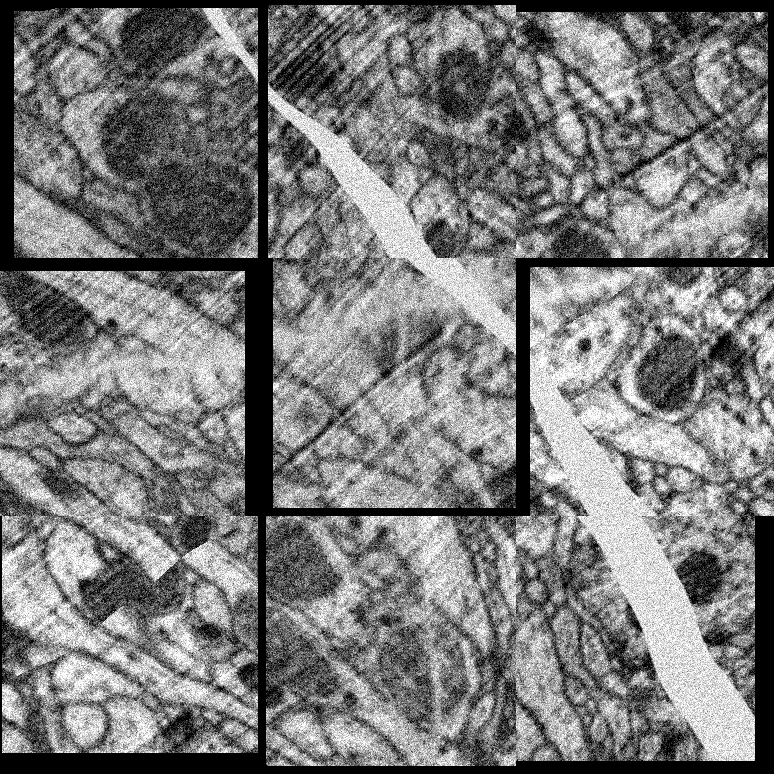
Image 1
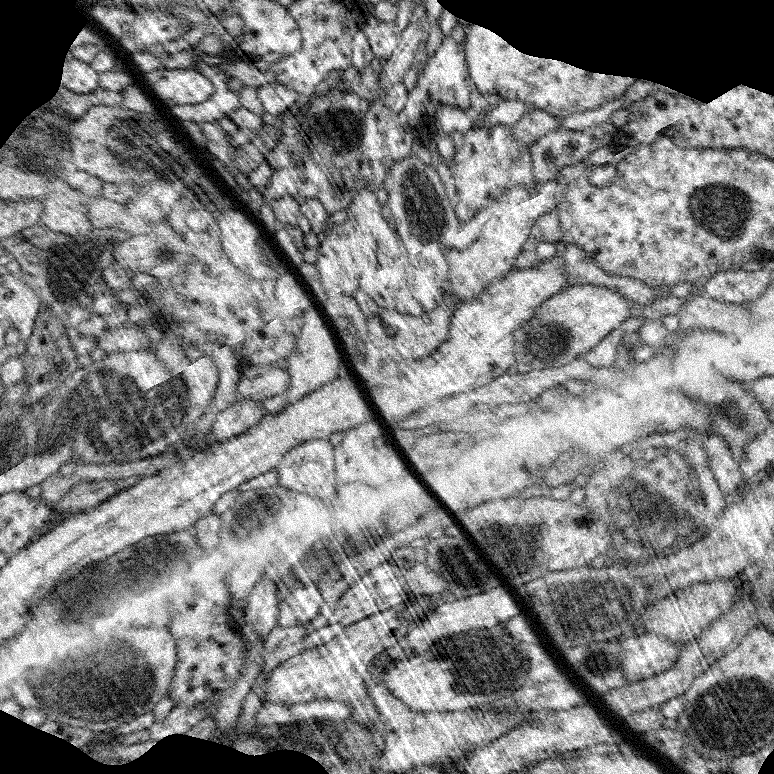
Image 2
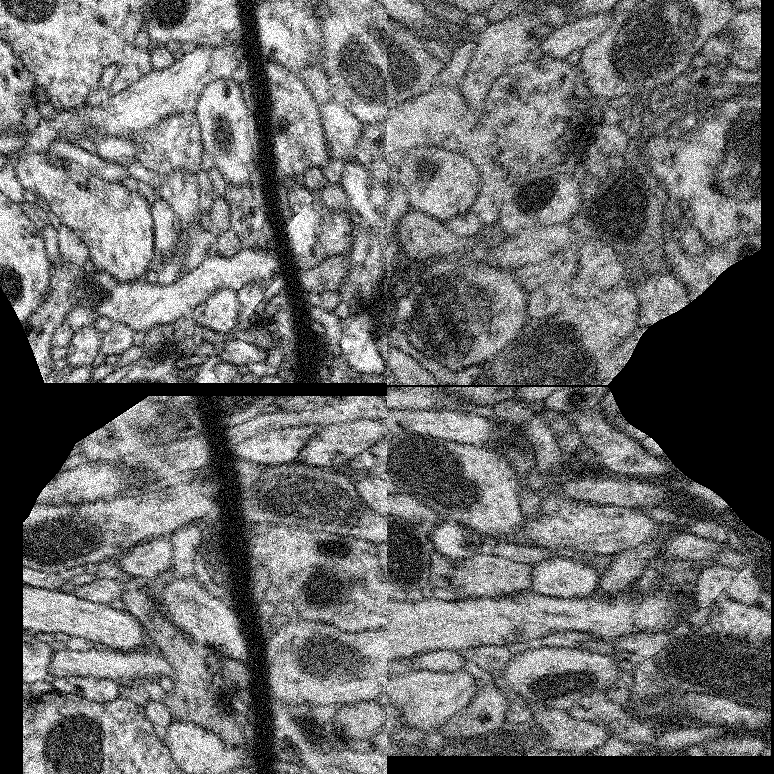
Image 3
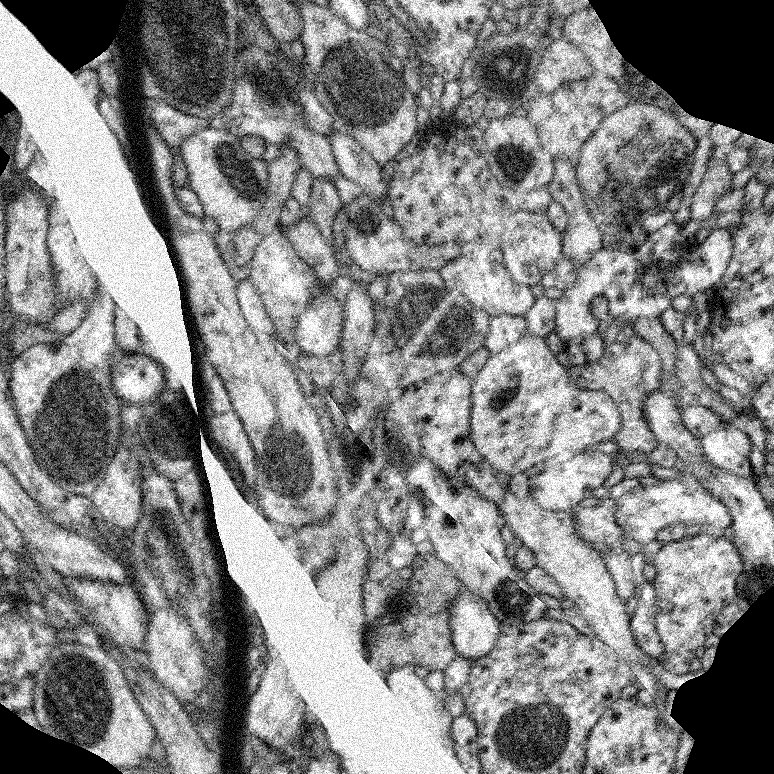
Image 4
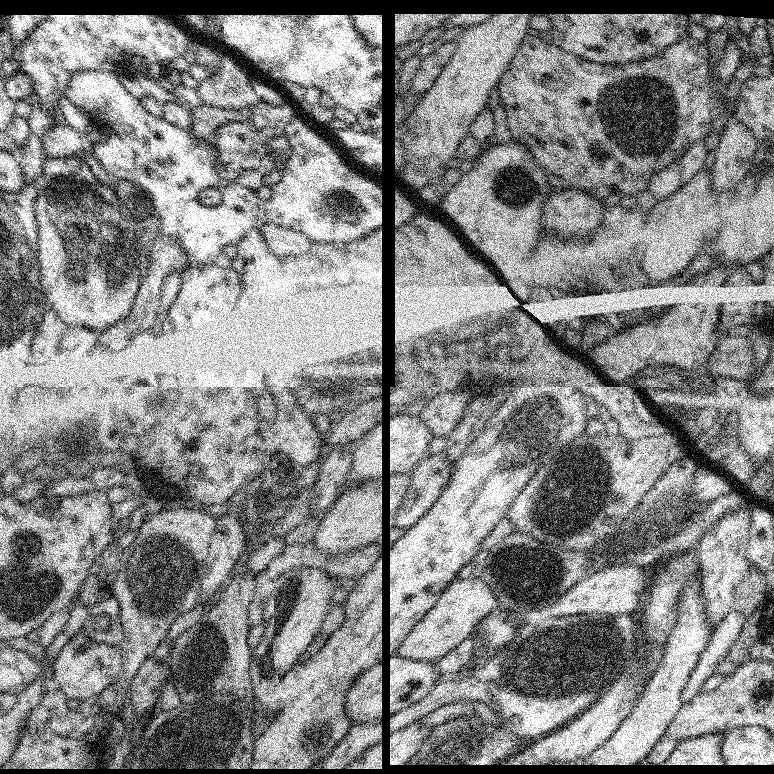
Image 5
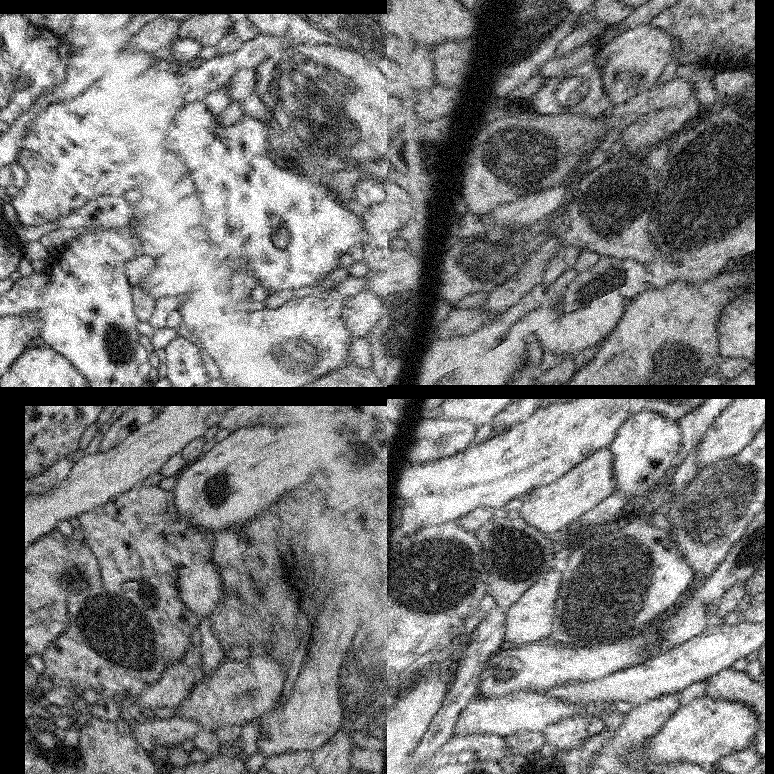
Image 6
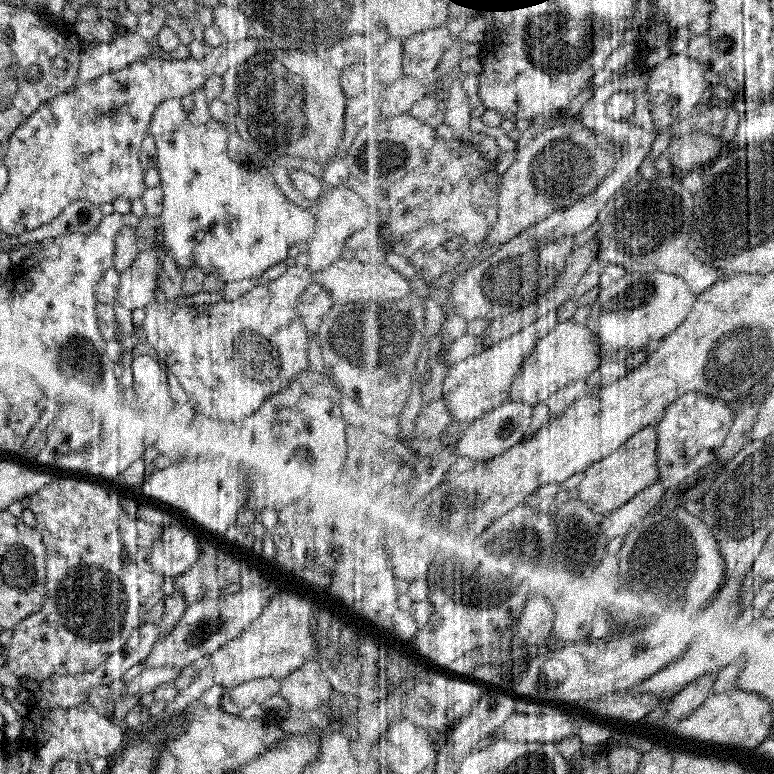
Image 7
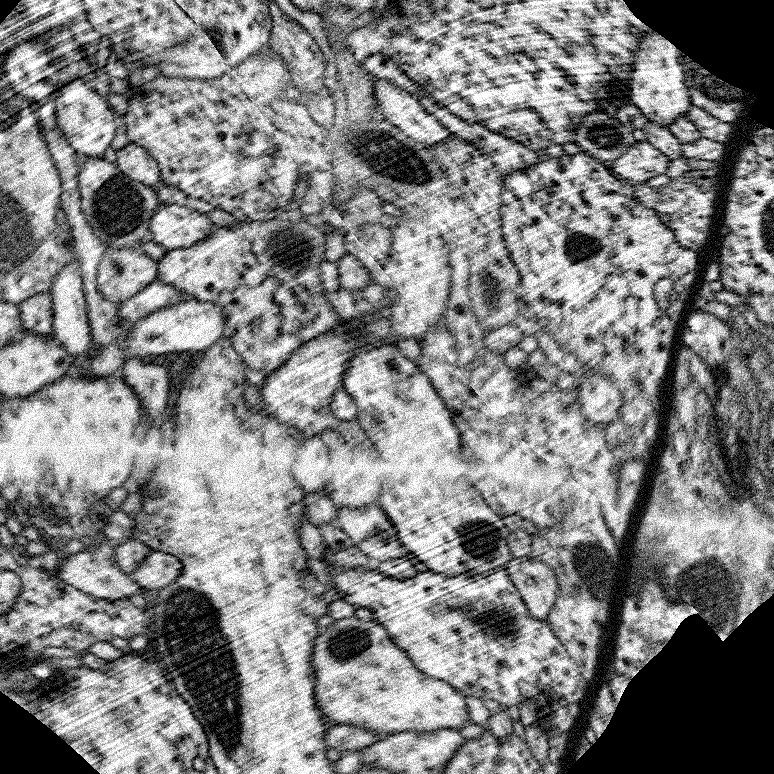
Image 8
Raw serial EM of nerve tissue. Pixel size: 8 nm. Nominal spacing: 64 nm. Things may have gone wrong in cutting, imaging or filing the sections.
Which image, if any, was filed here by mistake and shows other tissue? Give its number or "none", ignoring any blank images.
8

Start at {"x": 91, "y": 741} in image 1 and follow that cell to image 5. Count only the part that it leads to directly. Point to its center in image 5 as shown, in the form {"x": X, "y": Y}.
{"x": 747, "y": 751}

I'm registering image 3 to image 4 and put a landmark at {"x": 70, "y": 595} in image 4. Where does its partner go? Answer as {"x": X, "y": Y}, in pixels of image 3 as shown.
{"x": 322, "y": 414}

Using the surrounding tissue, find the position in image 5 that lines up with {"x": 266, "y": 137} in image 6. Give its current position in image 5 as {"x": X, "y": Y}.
{"x": 119, "y": 174}

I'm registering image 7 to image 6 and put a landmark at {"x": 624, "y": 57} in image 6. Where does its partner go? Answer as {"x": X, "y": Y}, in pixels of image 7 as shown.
{"x": 661, "y": 83}

